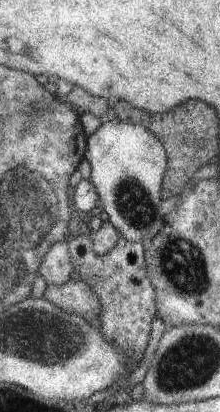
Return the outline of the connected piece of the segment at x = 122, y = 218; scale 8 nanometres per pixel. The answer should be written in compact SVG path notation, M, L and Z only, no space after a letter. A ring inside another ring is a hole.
M103 122L87 138L85 158L92 167L90 182L99 198L97 211L108 214L108 221L130 242L144 242L161 232L164 224L161 189L168 159L165 146L144 126L124 122Z

